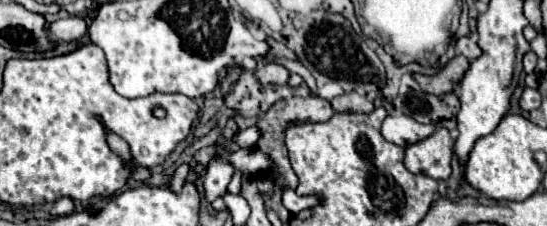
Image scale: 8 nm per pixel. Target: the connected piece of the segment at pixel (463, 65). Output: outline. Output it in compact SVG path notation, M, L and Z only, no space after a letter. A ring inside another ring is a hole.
M455 56L447 62L447 66L439 74L435 74L435 76L413 74L413 78L421 86L421 90L425 90L427 94L439 96L439 94L451 92L455 88L455 84L461 82L467 68L469 68L469 60L465 56Z

